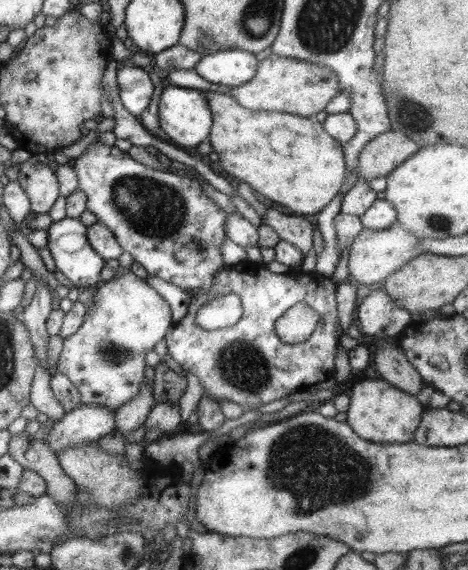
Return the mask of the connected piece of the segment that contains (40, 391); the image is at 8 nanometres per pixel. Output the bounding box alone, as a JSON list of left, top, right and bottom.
[30,365,67,423]

